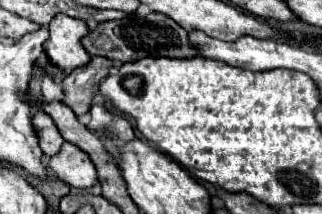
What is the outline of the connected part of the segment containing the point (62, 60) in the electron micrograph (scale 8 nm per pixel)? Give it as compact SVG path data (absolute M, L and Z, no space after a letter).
M54 17L50 21L50 37L46 39L44 51L50 61L62 69L72 71L84 67L90 61L90 55L80 45L80 39L88 33L88 25L74 17Z

